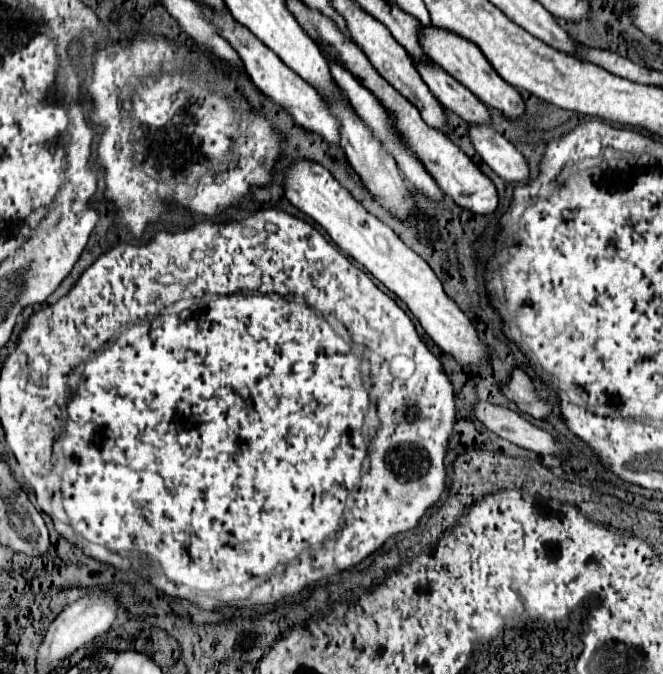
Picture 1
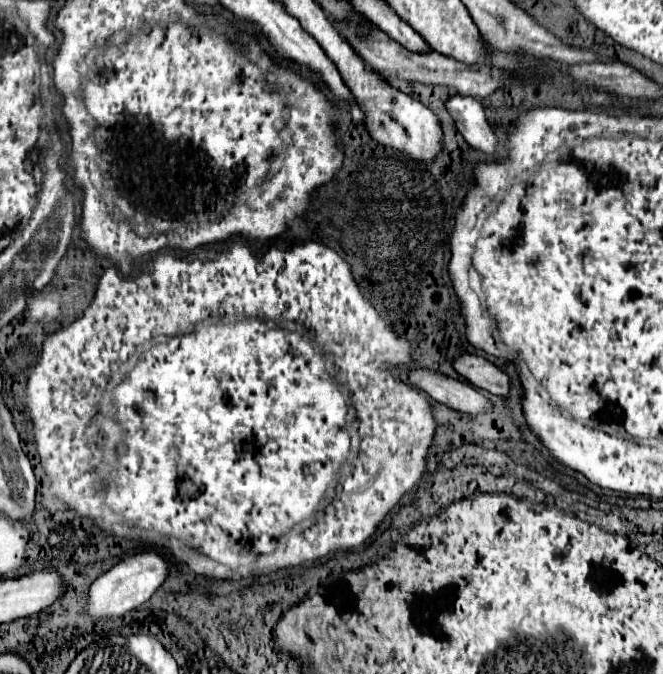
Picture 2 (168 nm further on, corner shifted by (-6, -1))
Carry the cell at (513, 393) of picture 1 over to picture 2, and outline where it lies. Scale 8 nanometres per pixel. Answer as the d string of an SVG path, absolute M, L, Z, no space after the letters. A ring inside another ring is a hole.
M461 355L459 359L455 359L453 367L459 375L463 375L471 385L479 389L501 397L507 397L511 393L511 377L485 357Z

